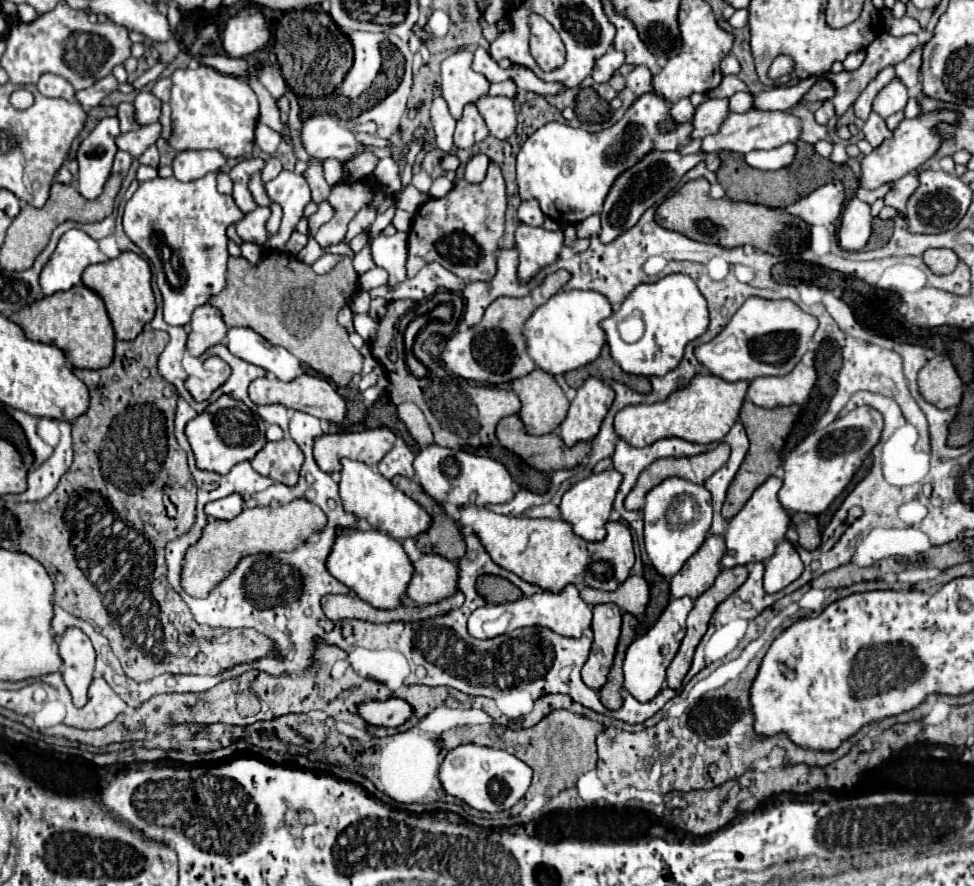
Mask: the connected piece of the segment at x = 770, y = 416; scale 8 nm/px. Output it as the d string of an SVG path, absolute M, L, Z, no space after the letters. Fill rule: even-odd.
M747 402L743 404L741 408L741 424L745 426L747 430L747 436L749 436L749 442L751 442L751 448L747 452L747 458L745 462L741 464L733 484L729 486L727 490L727 500L723 504L723 518L725 520L731 520L741 508L743 508L743 502L747 502L747 498L769 478L775 474L775 470L781 466L781 450L785 446L785 440L795 424L799 416L799 406L793 404L793 406L781 406L781 408L773 408L773 410L767 410L767 408L761 408L761 406L755 406L753 402Z

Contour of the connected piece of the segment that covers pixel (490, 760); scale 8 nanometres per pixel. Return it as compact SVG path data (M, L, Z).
M475 744L453 748L439 768L443 790L481 812L501 812L515 806L525 796L531 784L531 774L531 768L513 754Z

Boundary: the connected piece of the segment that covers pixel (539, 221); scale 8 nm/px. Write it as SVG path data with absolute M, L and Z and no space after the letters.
M537 200L521 202L517 216L519 216L519 220L521 220L523 224L529 224L529 226L543 226L543 220L545 220L545 214L541 212Z

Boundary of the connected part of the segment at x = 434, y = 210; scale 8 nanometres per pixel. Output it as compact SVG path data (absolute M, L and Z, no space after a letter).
M493 160L483 182L469 184L463 178L453 180L453 188L443 198L429 198L413 218L407 238L407 278L413 278L421 266L439 262L463 282L489 282L497 270L506 208L505 180L499 164Z

